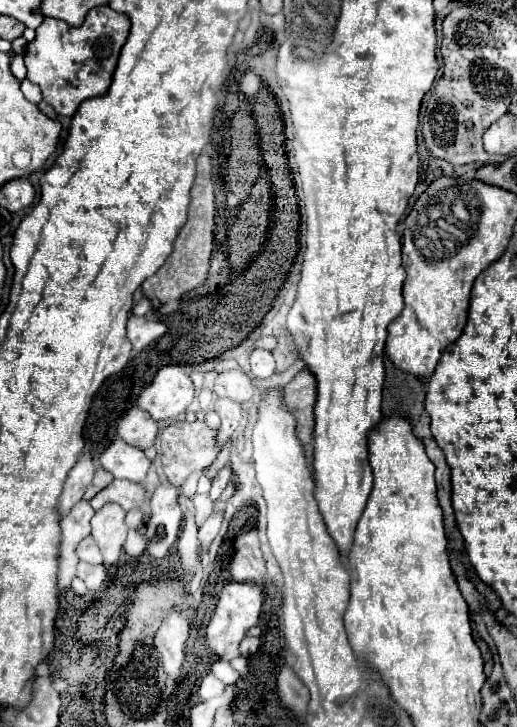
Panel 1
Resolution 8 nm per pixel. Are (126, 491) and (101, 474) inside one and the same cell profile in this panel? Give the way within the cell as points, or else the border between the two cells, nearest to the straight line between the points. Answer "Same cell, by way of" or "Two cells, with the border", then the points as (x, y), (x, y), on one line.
Two cells, with the border (90, 500), (94, 496), (96, 496), (96, 494), (99, 494), (102, 490), (104, 490), (104, 488), (107, 488), (115, 479)

